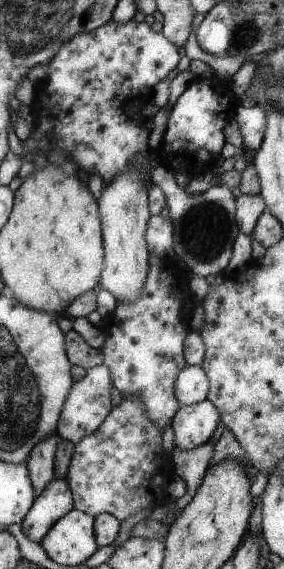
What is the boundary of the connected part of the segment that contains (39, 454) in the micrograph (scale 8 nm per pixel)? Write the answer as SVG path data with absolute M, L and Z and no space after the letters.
M49 434L49 438L37 442L25 462L33 486L33 498L37 498L41 490L53 480L54 452L58 439L57 434Z

